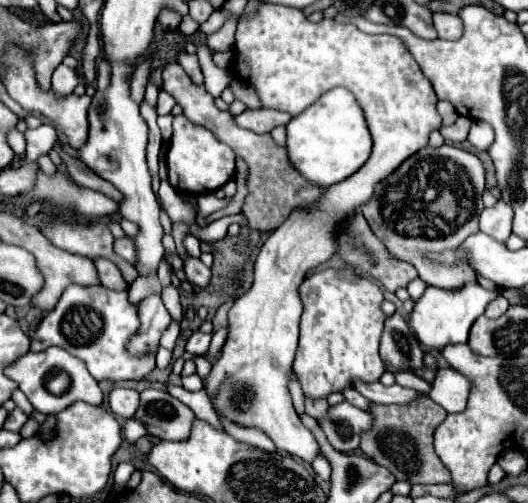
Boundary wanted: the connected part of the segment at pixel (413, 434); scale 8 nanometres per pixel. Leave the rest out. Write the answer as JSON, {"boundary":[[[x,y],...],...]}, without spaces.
{"boundary":[[[428,395],[418,397],[410,405],[372,405],[370,413],[374,417],[374,429],[362,433],[360,449],[372,461],[386,467],[396,479],[406,479],[414,483],[450,483],[450,471],[442,465],[432,447],[432,437],[436,427],[446,419],[446,411],[434,403]]]}

